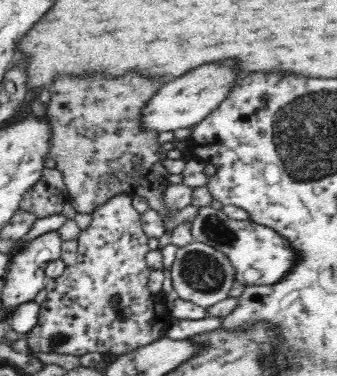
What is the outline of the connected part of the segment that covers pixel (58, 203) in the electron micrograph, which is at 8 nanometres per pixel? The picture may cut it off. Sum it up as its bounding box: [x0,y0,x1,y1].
[20,168,70,218]

